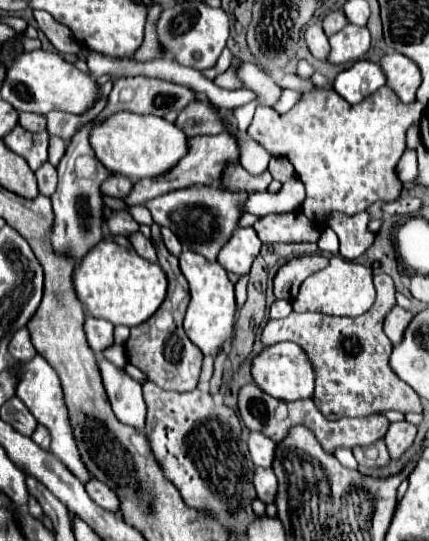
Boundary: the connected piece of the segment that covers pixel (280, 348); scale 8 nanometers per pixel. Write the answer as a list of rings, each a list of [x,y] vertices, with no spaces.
[[[278,342],[268,348],[264,348],[258,356],[252,360],[252,378],[254,382],[270,396],[280,400],[300,400],[300,398],[312,398],[314,392],[314,370],[308,362],[308,356],[300,346],[292,342]]]

